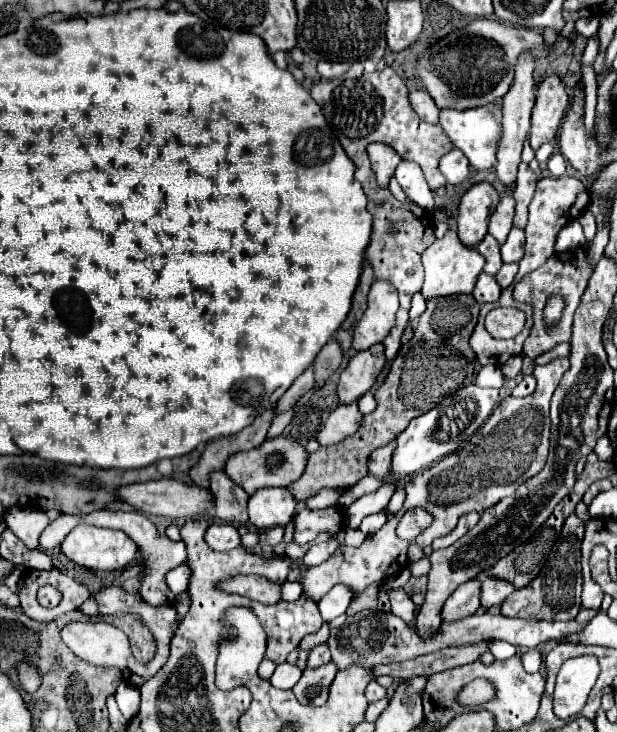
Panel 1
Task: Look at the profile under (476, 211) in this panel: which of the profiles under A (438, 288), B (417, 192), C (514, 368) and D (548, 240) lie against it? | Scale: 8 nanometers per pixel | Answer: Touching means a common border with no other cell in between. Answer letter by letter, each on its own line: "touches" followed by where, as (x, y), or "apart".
A: touches (459, 237)
B: apart
C: apart
D: apart

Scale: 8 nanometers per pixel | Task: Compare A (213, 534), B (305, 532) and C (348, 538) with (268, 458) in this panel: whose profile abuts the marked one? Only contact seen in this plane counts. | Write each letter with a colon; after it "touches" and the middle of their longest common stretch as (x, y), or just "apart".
A: apart
B: apart
C: apart

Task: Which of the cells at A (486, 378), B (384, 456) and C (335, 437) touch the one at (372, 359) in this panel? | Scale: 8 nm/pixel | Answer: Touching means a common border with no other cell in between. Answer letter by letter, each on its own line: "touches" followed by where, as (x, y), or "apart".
A: apart
B: apart
C: touches (348, 403)

